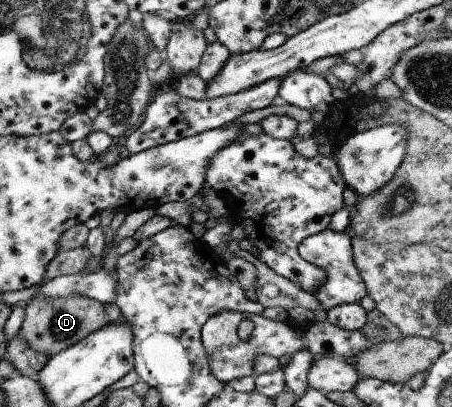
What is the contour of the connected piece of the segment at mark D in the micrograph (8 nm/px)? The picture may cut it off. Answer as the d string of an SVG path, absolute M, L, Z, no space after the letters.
M77 294L48 299L31 298L24 307L25 317L16 335L25 340L31 349L45 354L48 358L71 347L107 323L104 304Z

